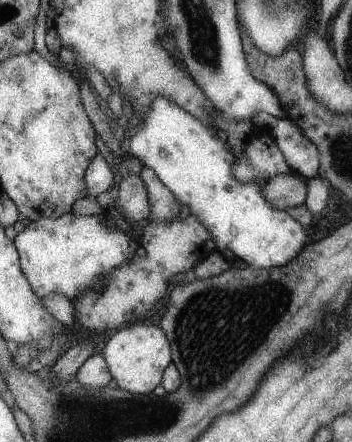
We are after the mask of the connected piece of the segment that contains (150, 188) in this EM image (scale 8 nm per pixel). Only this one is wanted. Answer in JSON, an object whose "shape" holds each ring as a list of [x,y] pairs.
{"shape":[[[144,167],[139,172],[140,180],[144,182],[146,194],[148,194],[148,204],[150,204],[150,216],[147,220],[152,222],[172,221],[180,212],[180,204],[176,202],[174,194],[158,180],[151,168]]]}

